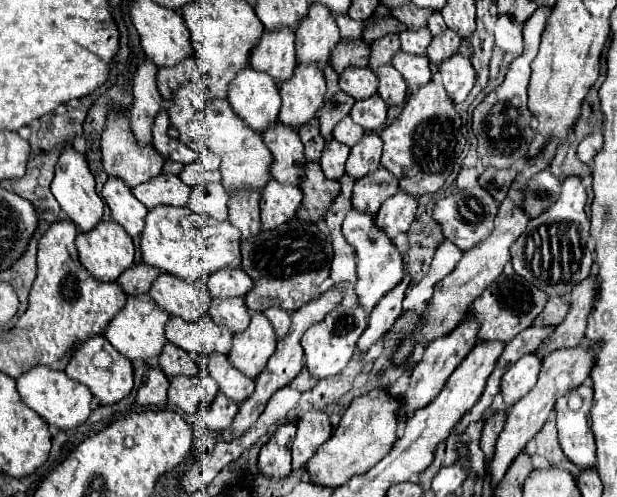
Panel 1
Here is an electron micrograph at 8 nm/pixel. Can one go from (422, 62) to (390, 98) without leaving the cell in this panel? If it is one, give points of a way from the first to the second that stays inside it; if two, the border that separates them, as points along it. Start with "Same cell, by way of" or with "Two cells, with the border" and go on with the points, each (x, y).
Two cells, with the border (391, 64), (404, 77), (404, 80), (407, 84), (408, 92)

